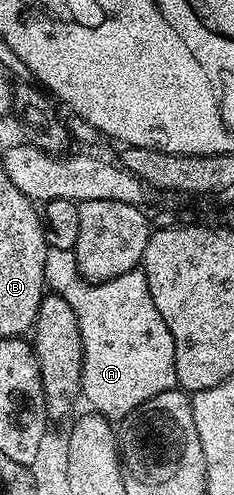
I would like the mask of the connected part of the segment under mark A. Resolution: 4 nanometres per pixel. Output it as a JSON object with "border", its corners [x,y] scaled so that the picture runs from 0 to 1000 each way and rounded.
{"border":[[[209,497],[188,525],[188,562],[201,584],[256,590],[333,636],[355,699],[342,796],[385,810],[389,830],[474,848],[517,848],[598,816],[650,808],[650,800],[684,800],[684,792],[718,792],[761,780],[744,681],[735,671],[718,671],[718,655],[701,655],[701,638],[667,630],[650,590],[632,590],[628,558],[598,541],[509,554],[462,568],[393,572],[342,554],[312,507]]]}

